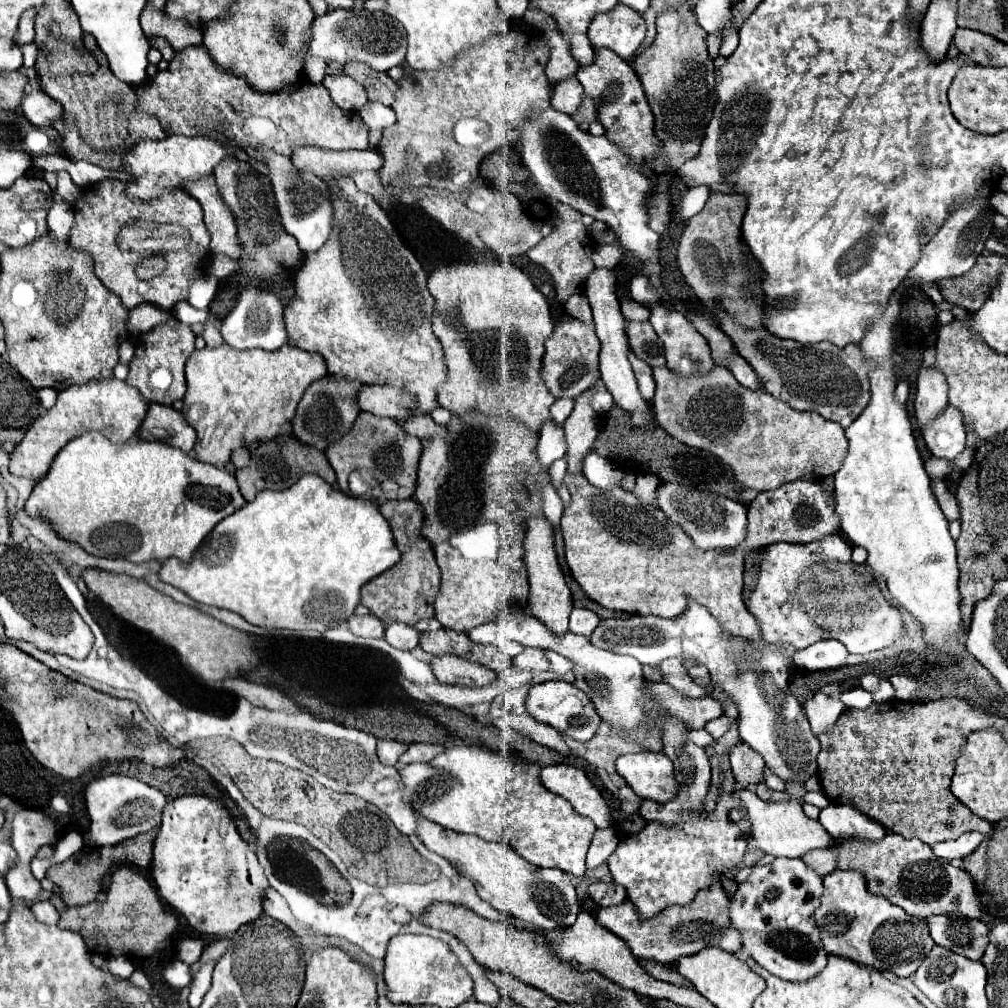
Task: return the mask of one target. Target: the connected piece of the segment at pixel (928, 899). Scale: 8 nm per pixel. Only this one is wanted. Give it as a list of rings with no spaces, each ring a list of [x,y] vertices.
[[[886,834],[880,842],[842,840],[834,844],[834,850],[838,854],[838,868],[864,872],[872,894],[884,896],[910,916],[926,918],[932,914],[960,912],[966,918],[980,918],[984,922],[992,920],[982,910],[972,878],[964,870],[954,868],[950,862],[936,858],[930,846],[918,838],[906,840],[898,834]]]

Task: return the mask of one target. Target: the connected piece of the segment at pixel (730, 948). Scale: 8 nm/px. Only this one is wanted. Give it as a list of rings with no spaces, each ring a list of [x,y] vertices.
[[[714,882],[714,886],[710,886],[708,890],[698,892],[690,906],[668,906],[664,912],[660,912],[650,920],[640,920],[630,902],[612,907],[600,907],[596,912],[596,919],[602,926],[612,930],[616,936],[620,936],[636,958],[656,960],[660,964],[672,964],[682,956],[690,956],[694,952],[712,946],[732,954],[742,950],[742,938],[740,938],[742,934],[738,934],[738,930],[730,922],[728,902],[730,900],[726,898],[722,886]]]

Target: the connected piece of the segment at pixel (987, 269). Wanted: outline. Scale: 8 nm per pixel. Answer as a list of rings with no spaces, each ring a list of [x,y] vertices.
[[[998,254],[978,256],[978,262],[966,274],[934,284],[940,288],[946,302],[952,302],[968,312],[978,312],[990,296],[990,290],[994,288],[996,278],[1002,274],[1004,266],[1006,258]]]

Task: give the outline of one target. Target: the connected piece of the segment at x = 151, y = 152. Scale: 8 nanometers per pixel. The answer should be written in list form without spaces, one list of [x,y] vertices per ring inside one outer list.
[[[168,134],[164,140],[158,140],[158,142],[144,140],[124,156],[124,162],[128,166],[126,172],[138,180],[138,182],[128,182],[126,190],[130,196],[140,200],[162,196],[166,190],[180,188],[184,180],[198,180],[206,174],[212,174],[214,166],[226,156],[230,156],[230,150],[226,150],[226,146],[202,136],[186,138],[178,134]]]

